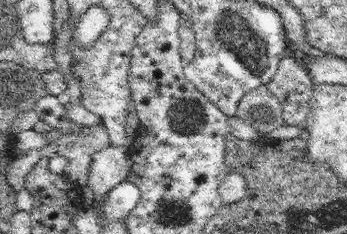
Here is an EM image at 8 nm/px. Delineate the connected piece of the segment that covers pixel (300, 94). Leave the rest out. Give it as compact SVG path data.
M294 52L281 59L275 77L266 86L280 103L280 116L285 125L304 125L316 85L309 69L303 67Z

